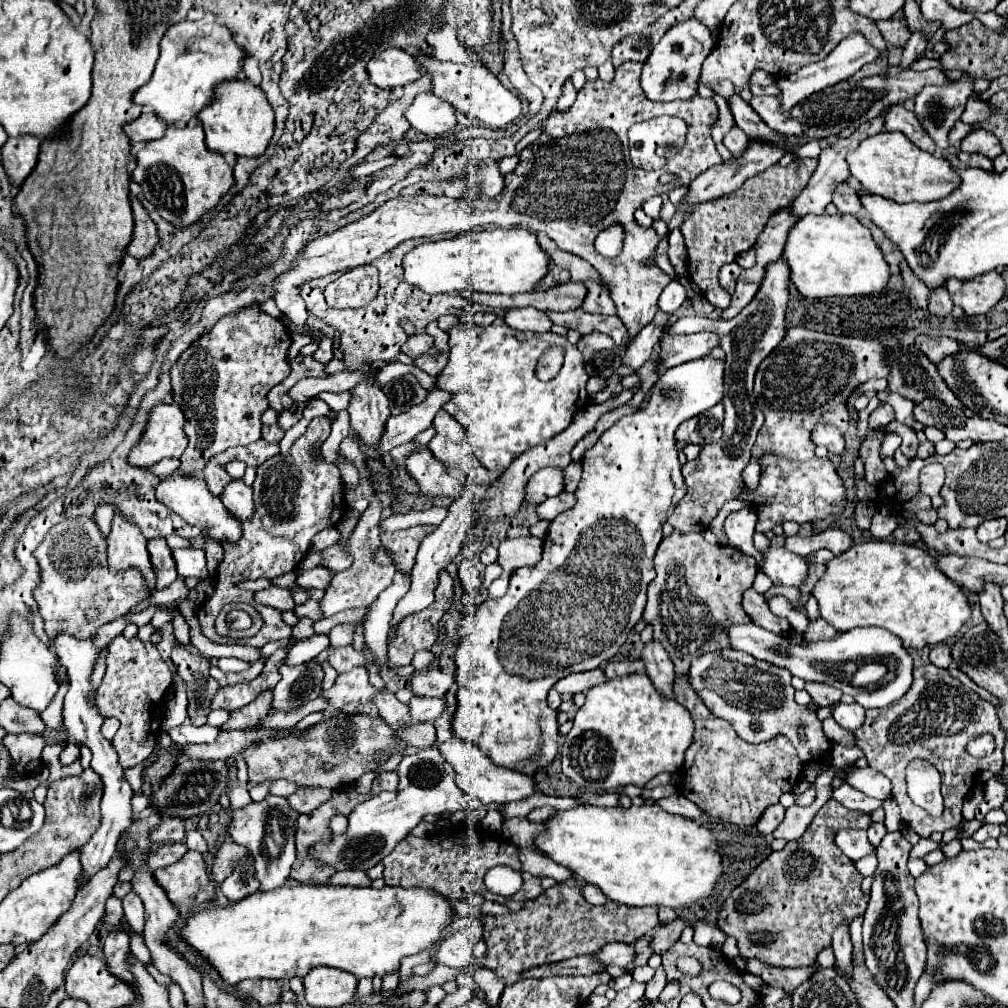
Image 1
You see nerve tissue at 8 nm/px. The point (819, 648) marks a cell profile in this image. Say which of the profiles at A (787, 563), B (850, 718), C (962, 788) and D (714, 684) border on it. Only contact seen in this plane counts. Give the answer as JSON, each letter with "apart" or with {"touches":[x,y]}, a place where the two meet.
{"A":"apart","B":{"touches":[860,705]},"C":{"touches":[896,700]},"D":{"touches":[766,661]}}

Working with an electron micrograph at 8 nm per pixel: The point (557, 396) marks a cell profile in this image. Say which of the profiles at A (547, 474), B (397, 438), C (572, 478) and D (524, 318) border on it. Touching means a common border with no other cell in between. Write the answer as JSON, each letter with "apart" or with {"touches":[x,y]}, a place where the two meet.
{"A":"apart","B":{"touches":[447,392]},"C":"apart","D":{"touches":[522,330]}}

